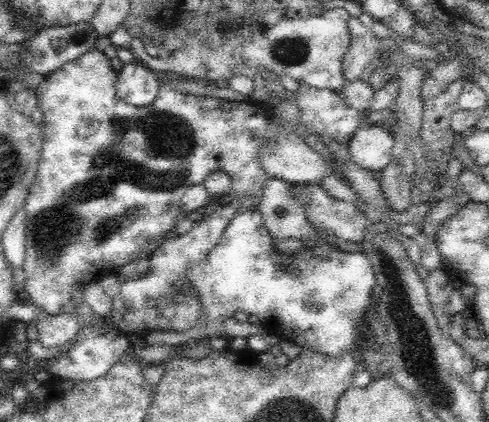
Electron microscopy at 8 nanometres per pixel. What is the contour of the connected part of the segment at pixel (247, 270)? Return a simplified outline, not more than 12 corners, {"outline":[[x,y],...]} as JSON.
{"outline":[[257,210],[186,269],[203,318],[236,311],[304,350],[354,347],[370,256],[326,240],[278,251]]}

